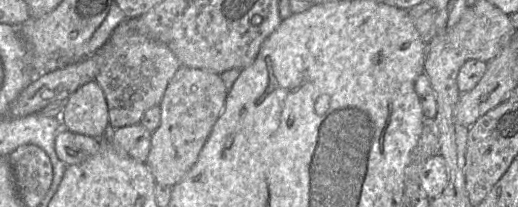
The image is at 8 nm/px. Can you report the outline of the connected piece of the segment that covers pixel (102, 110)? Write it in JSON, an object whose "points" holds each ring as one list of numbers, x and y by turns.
{"points":[[96,80,80,86,67,99,61,114,62,127,93,138,106,138,109,129,108,107]]}

